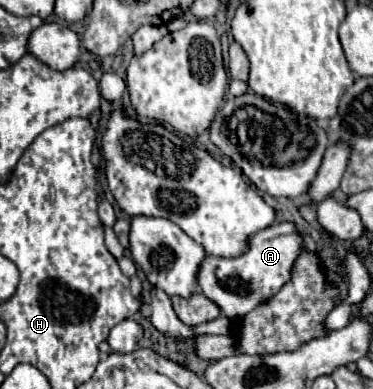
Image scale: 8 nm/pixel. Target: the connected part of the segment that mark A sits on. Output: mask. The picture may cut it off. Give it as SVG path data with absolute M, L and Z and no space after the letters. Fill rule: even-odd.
M275 223L249 239L249 251L235 259L207 257L199 269L199 289L211 299L225 317L243 319L273 297L289 279L297 257L303 253L303 239L293 223Z

